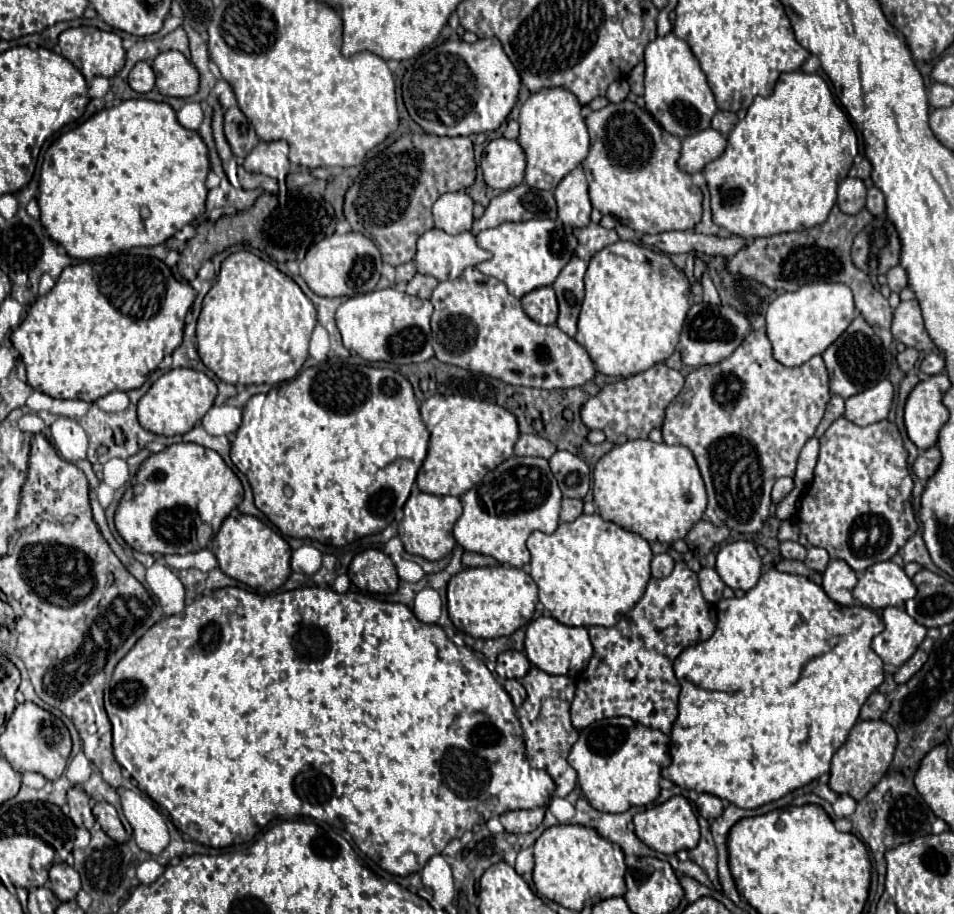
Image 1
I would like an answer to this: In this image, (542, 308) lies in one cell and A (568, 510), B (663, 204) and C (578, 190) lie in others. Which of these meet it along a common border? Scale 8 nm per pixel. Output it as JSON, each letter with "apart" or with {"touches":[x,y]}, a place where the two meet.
{"A":"apart","B":"apart","C":"apart"}

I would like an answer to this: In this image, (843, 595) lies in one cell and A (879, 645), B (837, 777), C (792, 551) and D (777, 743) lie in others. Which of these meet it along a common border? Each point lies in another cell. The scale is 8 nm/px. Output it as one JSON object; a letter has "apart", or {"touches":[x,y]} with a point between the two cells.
{"A":"apart","B":"apart","C":"apart","D":{"touches":[835,601]}}

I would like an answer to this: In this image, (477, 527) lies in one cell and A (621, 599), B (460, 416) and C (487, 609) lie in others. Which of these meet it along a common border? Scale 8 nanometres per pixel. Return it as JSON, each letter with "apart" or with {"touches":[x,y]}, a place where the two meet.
{"A":{"touches":[540,531]},"B":{"touches":[486,474]},"C":{"touches":[511,565]}}

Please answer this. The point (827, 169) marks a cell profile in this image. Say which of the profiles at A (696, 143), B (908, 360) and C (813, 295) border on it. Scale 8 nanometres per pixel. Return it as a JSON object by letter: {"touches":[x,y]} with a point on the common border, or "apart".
{"A":{"touches":[718,156]},"B":"apart","C":"apart"}

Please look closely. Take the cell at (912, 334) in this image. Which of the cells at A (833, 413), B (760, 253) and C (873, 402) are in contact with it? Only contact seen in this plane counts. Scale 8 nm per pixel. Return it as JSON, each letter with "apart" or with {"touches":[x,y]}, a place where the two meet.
{"A":"apart","B":{"touches":[890,325]},"C":"apart"}

